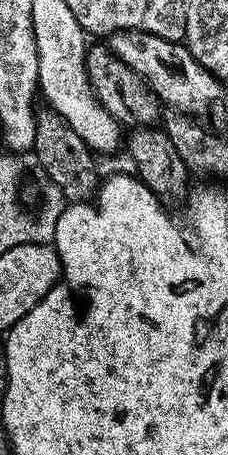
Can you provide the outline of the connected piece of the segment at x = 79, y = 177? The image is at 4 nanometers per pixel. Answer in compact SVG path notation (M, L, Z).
M40 108L36 112L36 131L31 153L36 154L36 162L44 169L51 185L60 191L61 199L69 203L87 202L98 189L96 162L93 151L60 116L51 108Z

